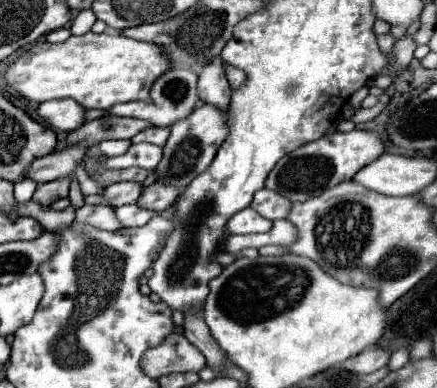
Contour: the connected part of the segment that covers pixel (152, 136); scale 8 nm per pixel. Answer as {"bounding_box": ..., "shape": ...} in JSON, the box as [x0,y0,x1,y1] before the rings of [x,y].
{"bounding_box":[132,128,170,146],"shape":[[[148,128],[148,130],[142,130],[138,132],[132,142],[134,144],[140,144],[140,142],[150,142],[150,144],[156,144],[156,146],[164,146],[166,140],[168,140],[168,134],[170,134],[170,128]]]}

